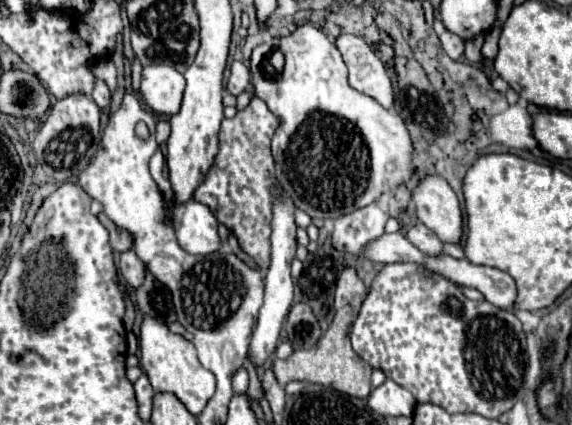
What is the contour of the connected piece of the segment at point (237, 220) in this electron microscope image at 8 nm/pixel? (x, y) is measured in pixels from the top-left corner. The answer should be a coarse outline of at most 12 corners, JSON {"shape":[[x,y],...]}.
{"shape":[[260,98],[218,132],[194,190],[270,264],[278,118]]}

